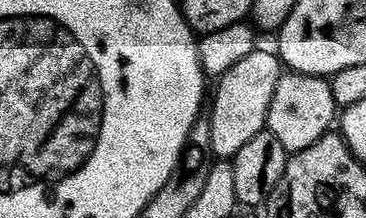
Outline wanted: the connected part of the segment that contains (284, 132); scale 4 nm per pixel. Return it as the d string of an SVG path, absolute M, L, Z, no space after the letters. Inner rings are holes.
M281 72L278 87L274 87L274 95L268 108L267 132L282 143L289 154L302 151L314 143L321 135L333 128L338 117L338 107L334 103L334 95L330 95L328 81L324 77L316 77L312 73Z

